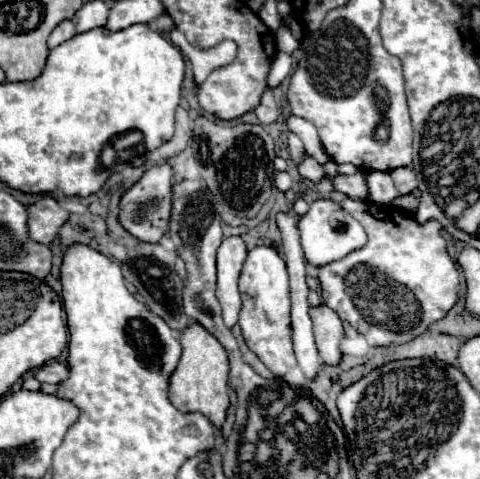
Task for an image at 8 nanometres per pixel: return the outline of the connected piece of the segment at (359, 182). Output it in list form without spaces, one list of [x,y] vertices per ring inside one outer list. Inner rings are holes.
[[[330,160],[324,164],[324,170],[328,174],[328,178],[334,182],[336,190],[350,196],[350,198],[360,198],[360,200],[368,200],[368,186],[366,186],[366,178],[362,172],[354,174],[354,176],[342,176],[336,172],[336,164]]]

